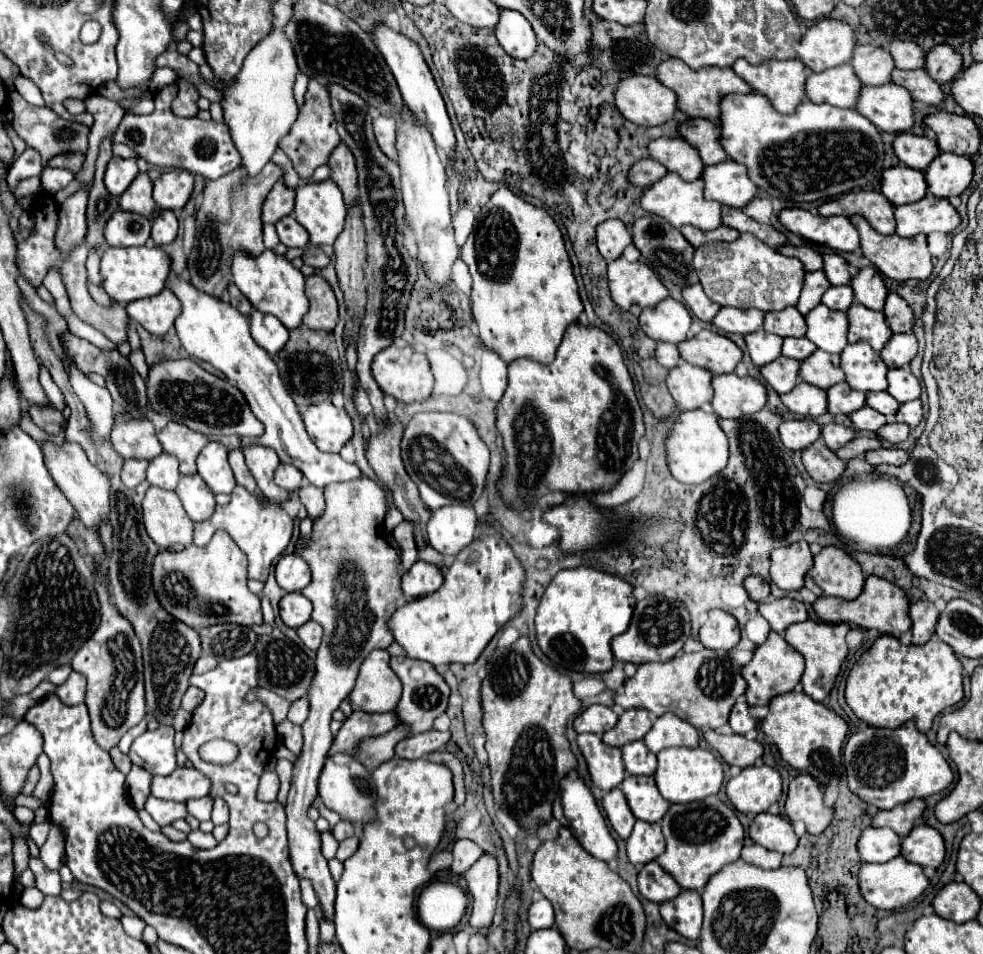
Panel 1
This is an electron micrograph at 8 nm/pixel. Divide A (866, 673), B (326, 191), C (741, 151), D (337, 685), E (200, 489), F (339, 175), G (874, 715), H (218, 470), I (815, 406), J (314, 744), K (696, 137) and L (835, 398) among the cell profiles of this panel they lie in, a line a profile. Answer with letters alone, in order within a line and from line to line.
A G
B
C
D J
E
F
H
I
K
L

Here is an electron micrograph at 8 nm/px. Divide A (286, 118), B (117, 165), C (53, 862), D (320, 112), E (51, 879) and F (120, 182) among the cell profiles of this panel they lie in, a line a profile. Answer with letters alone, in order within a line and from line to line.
A
B F
C
D
E

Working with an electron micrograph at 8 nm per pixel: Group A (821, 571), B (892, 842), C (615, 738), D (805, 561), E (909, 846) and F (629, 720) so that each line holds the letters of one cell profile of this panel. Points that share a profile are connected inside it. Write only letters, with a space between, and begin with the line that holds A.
A
B
C F
D
E

